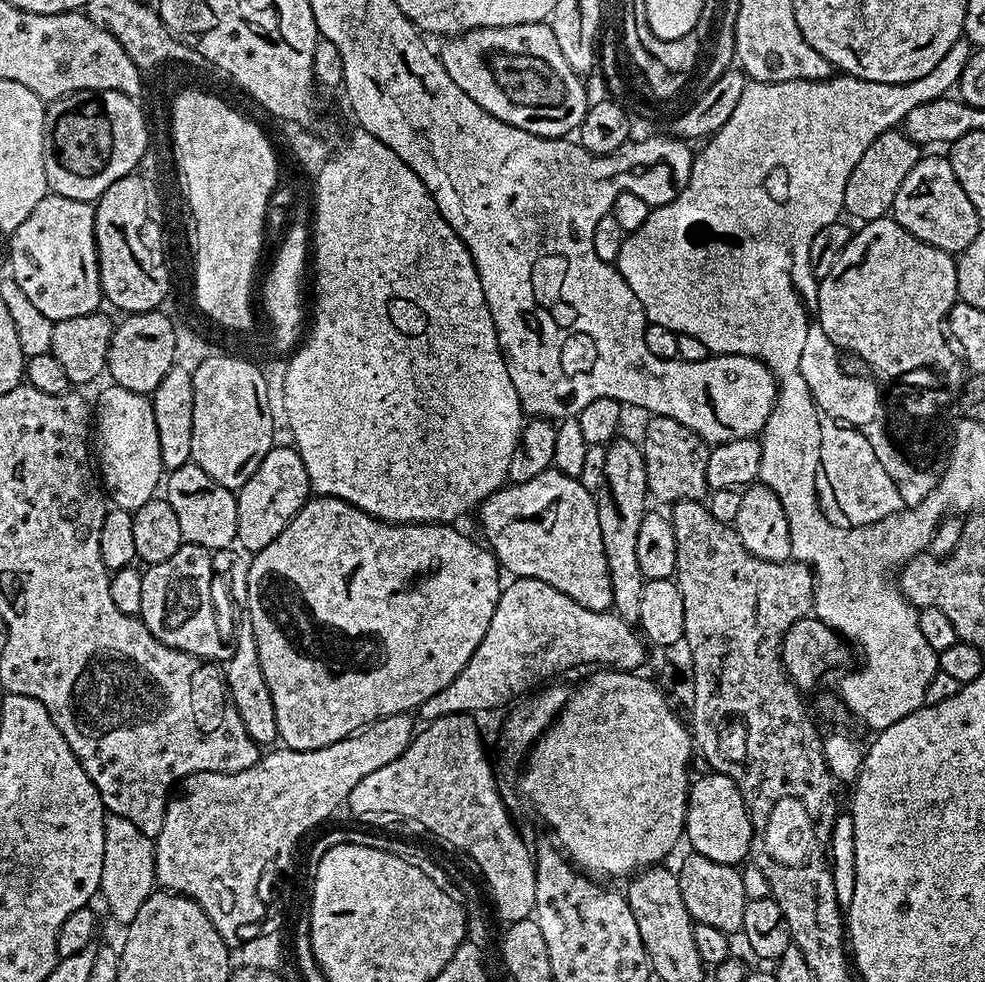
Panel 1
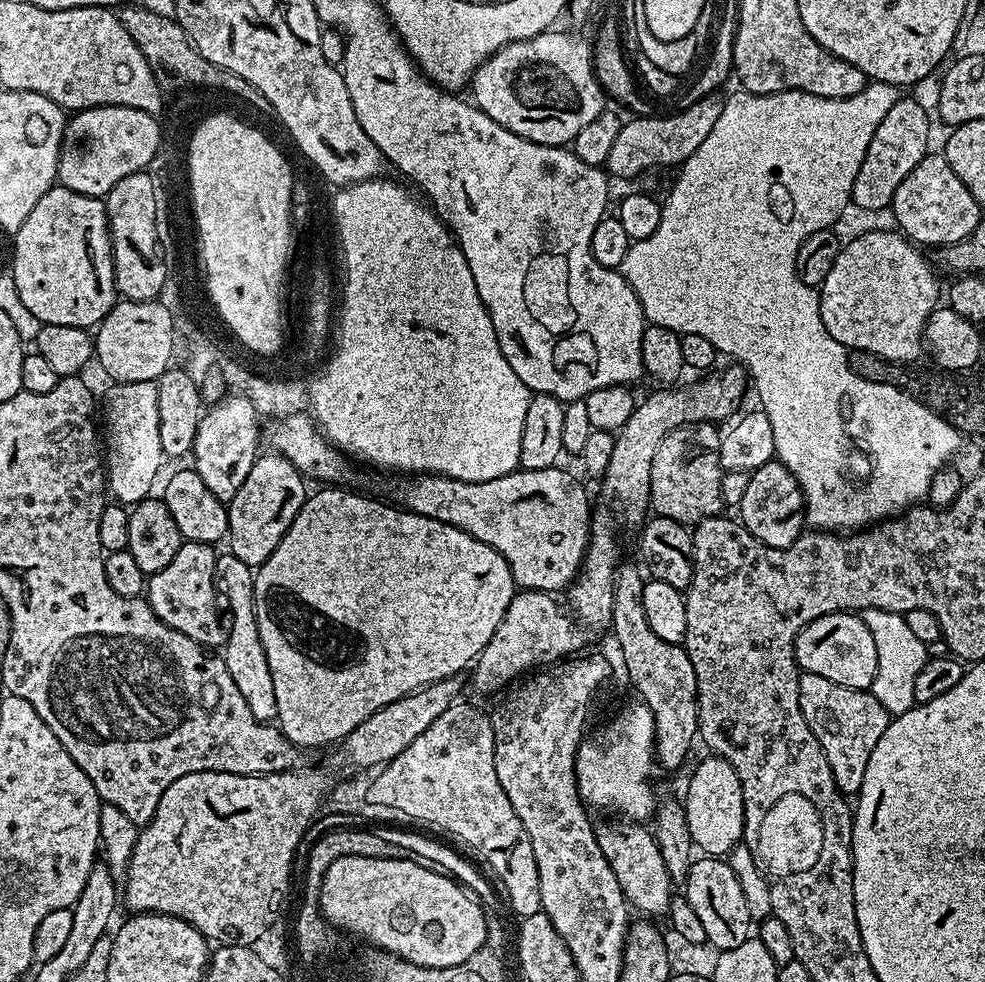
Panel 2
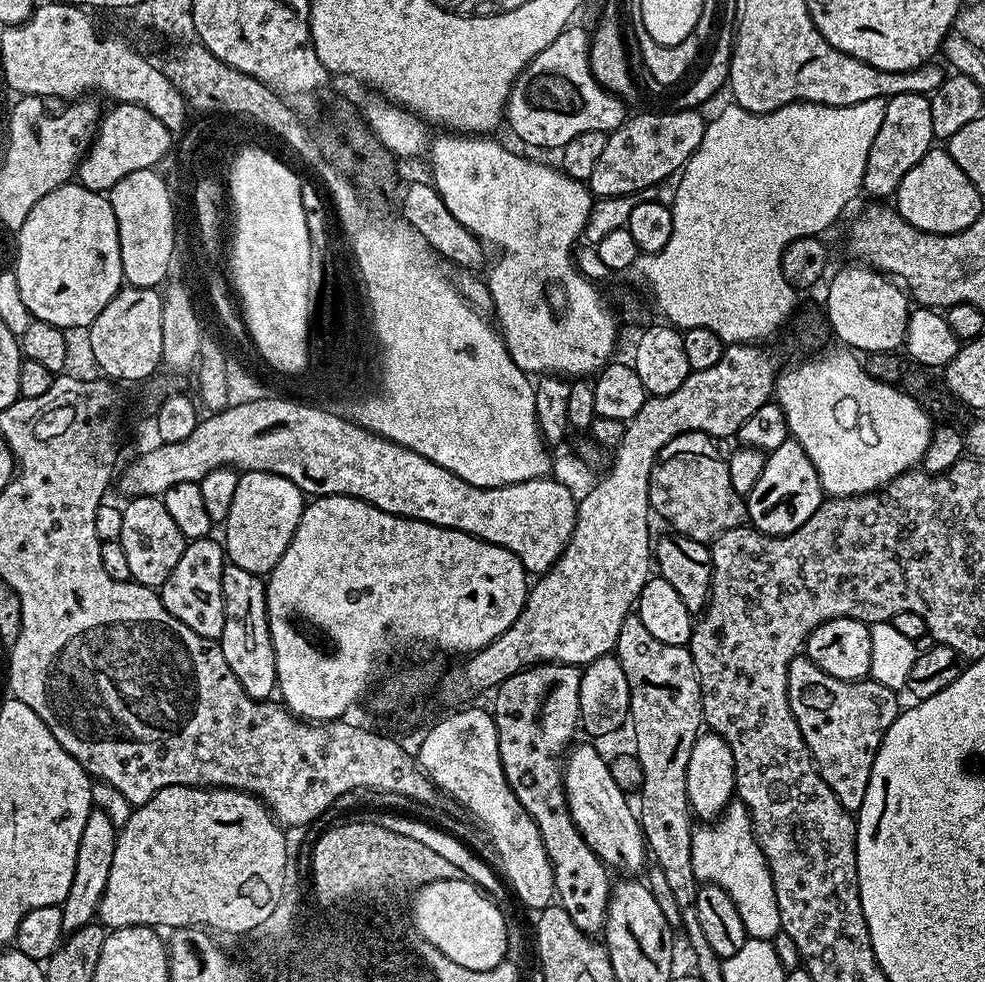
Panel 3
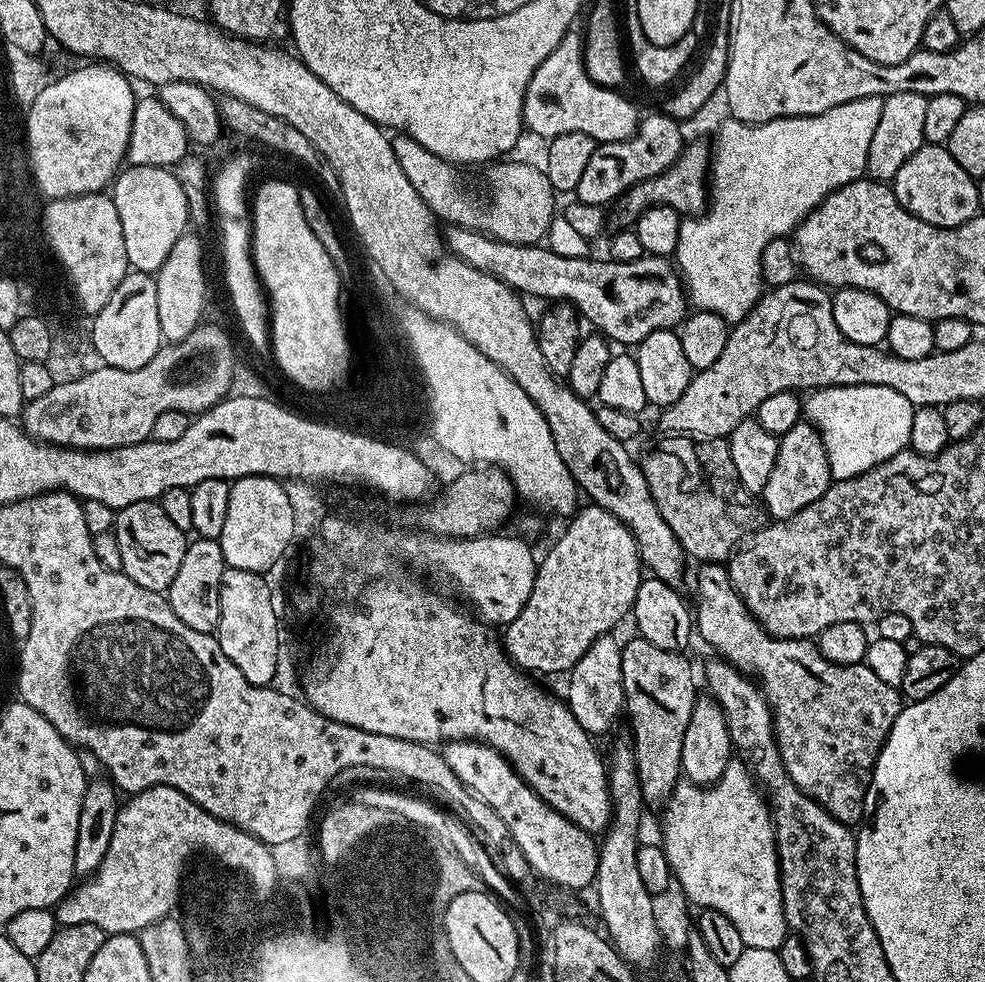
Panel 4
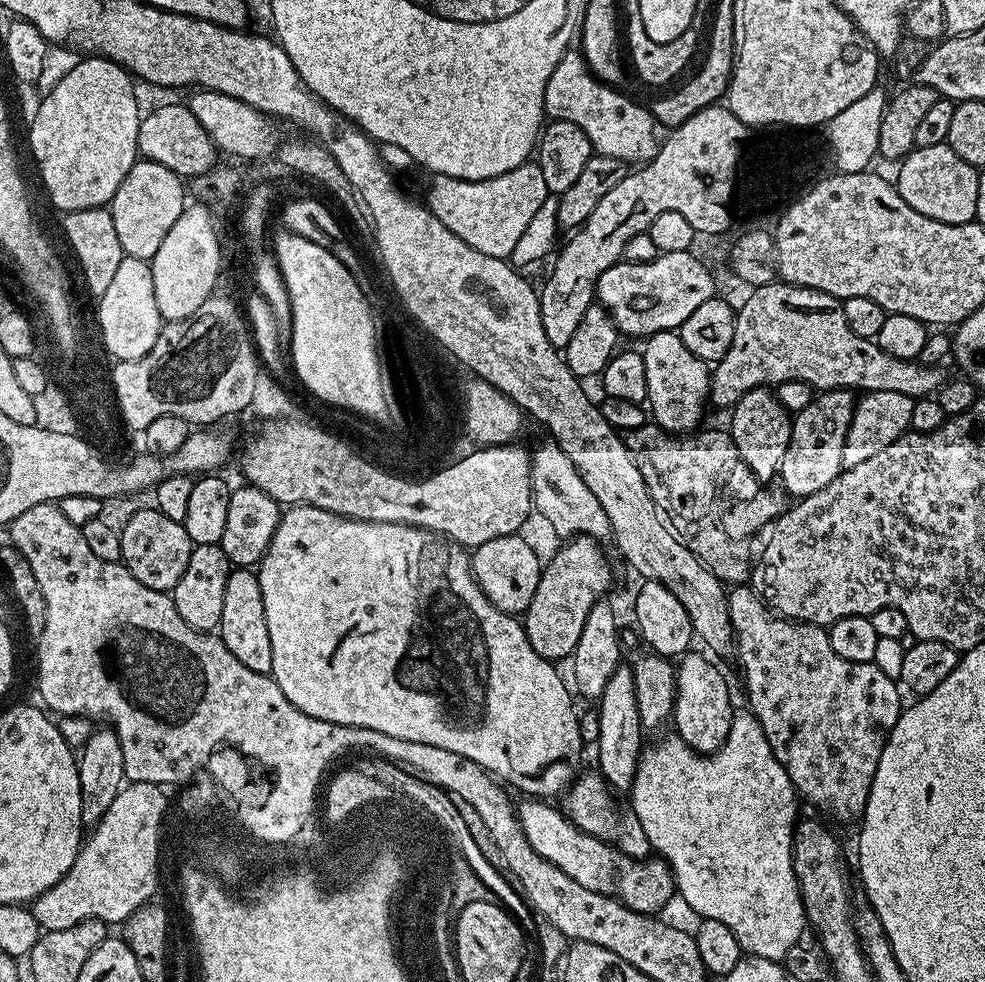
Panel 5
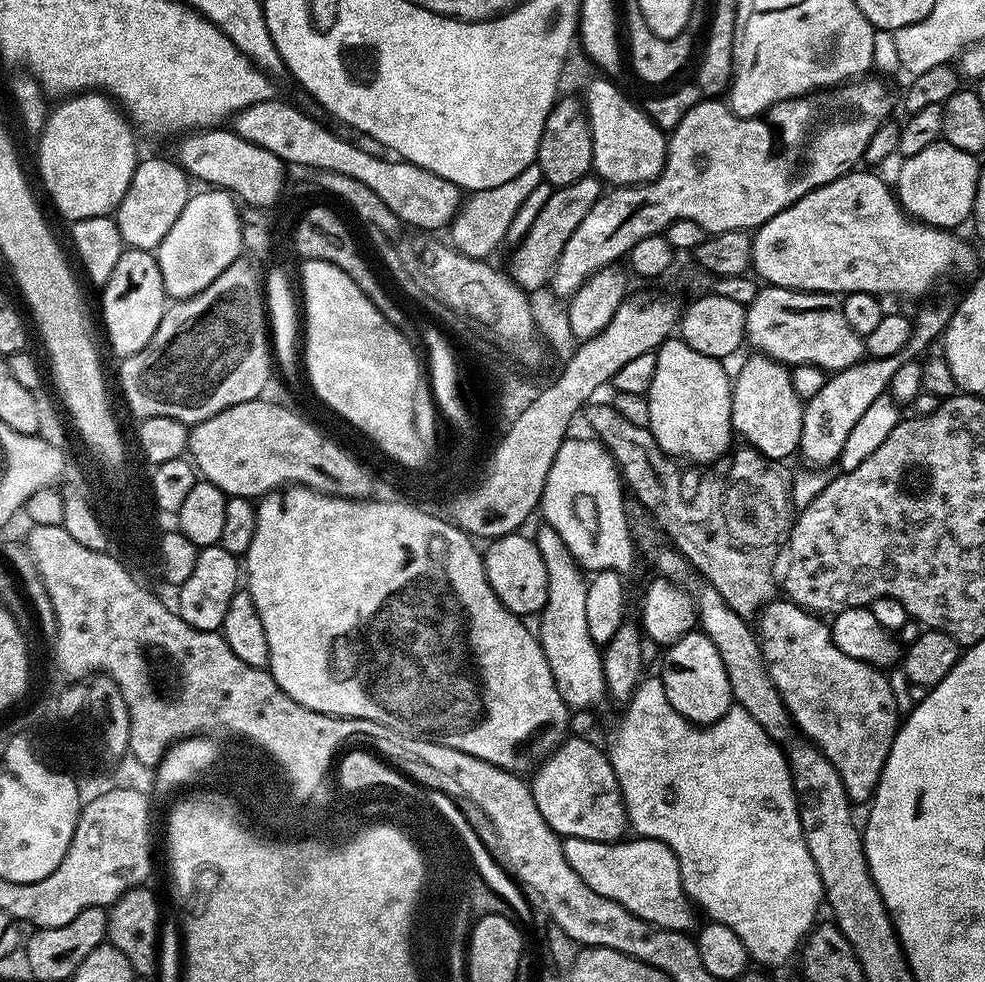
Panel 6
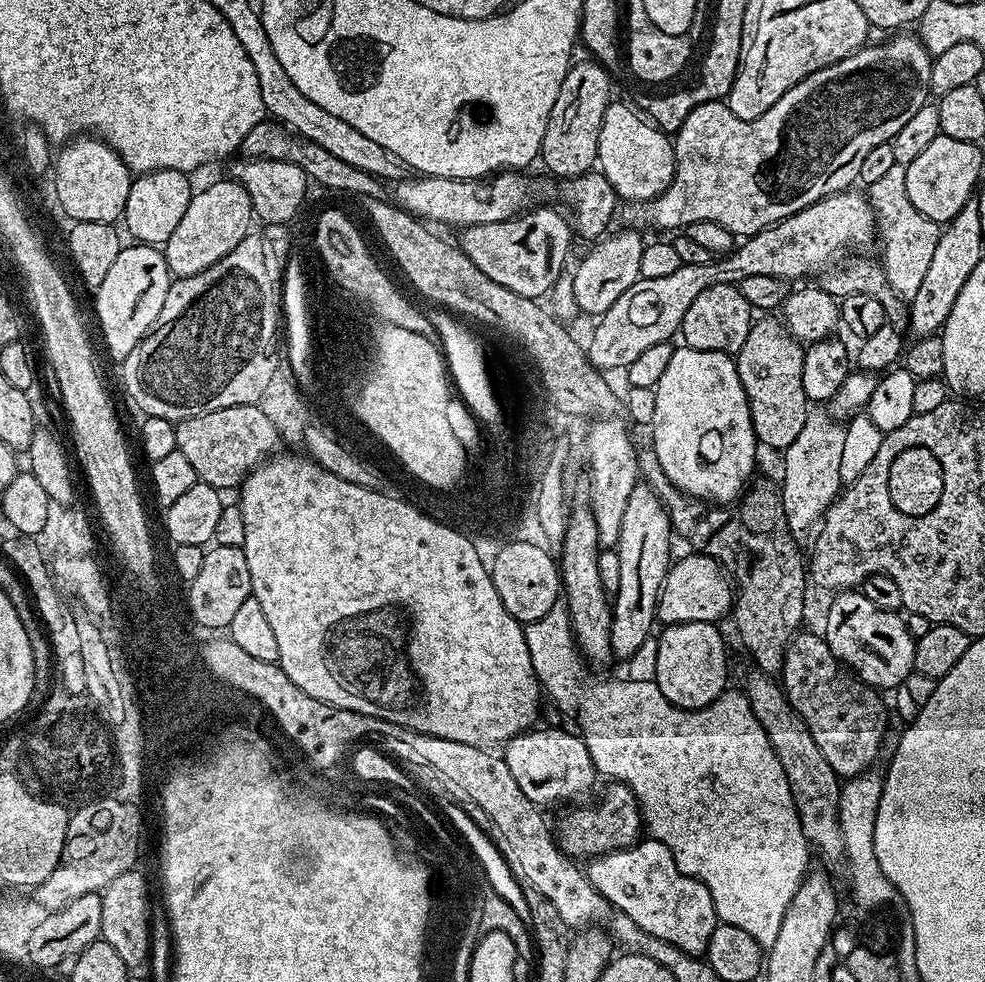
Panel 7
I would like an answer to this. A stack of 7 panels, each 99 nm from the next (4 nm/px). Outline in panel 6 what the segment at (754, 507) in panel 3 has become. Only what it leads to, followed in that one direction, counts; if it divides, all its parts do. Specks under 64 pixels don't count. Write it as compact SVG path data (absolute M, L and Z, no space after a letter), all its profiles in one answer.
M936 300L933 304L922 306L920 304L911 317L910 342L906 342L906 346L902 346L898 354L890 358L865 358L853 368L833 372L825 379L822 390L818 390L814 398L806 401L802 414L802 438L798 452L801 457L804 455L805 465L824 470L829 467L827 464L835 465L839 461L842 446L846 446L846 438L850 438L850 430L854 430L858 418L862 418L866 409L889 391L894 374L898 374L902 365L913 363L917 358L923 357L929 351L927 348L935 340L937 343L943 337L952 317L952 309L953 305L944 300Z

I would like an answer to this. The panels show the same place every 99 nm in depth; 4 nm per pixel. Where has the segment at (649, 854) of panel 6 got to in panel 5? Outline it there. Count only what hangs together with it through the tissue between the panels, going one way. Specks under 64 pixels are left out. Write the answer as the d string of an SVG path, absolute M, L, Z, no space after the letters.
M524 798L521 801L518 815L526 842L530 842L530 846L534 846L534 850L538 850L546 862L554 862L562 874L570 874L578 886L586 886L586 890L594 890L603 896L613 895L628 908L645 914L659 913L676 892L676 879L672 877L666 861L659 858L630 858L607 840L599 840L578 830L578 826L570 823L559 807L551 808L548 805L551 803L540 798Z

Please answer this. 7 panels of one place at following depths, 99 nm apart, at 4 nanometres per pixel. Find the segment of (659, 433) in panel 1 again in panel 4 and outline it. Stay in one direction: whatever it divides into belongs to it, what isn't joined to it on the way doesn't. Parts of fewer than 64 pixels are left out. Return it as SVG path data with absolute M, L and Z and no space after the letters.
M668 434L656 448L641 457L643 476L650 486L650 494L670 530L680 540L687 557L696 558L699 563L723 563L731 556L733 549L744 538L746 531L753 527L752 517L756 514L755 500L751 493L745 492L703 492L699 481L699 464L695 462L697 446L692 445L693 437L688 434Z

